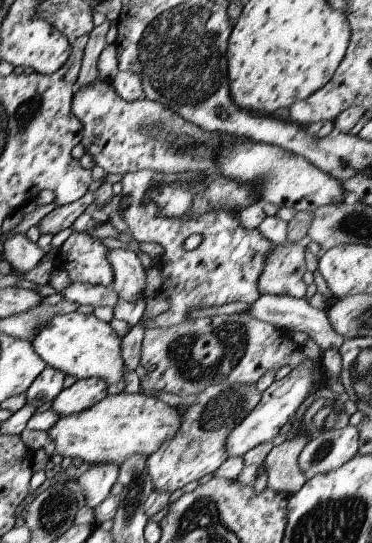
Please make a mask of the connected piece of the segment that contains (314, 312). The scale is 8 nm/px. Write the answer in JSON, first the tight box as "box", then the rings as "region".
{"box":[249,294,345,353],"region":[[[275,294],[261,295],[261,298],[257,302],[250,304],[249,314],[253,318],[272,324],[274,327],[288,334],[296,331],[307,333],[309,338],[318,344],[322,353],[330,348],[340,350],[343,342],[345,342],[345,338],[333,330],[333,326],[331,326],[329,317],[325,314],[325,311],[313,308],[305,297],[298,299],[288,294],[285,296],[283,294],[281,296]]]}

